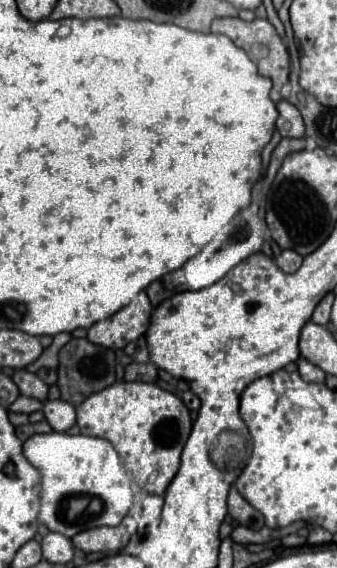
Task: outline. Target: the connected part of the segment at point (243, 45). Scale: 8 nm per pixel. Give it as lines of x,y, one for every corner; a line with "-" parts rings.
222,17
222,19
214,19
212,21
212,33
222,33
228,35
240,49
244,49
248,53
248,57
258,65
260,75
266,75
272,79
272,91
270,97
274,103
278,103
282,99
280,89
282,85
288,83
288,73
290,73
290,55
286,45
282,43
280,35
276,33
274,25
268,19
254,19
254,21
242,21
242,19
230,19
230,17

